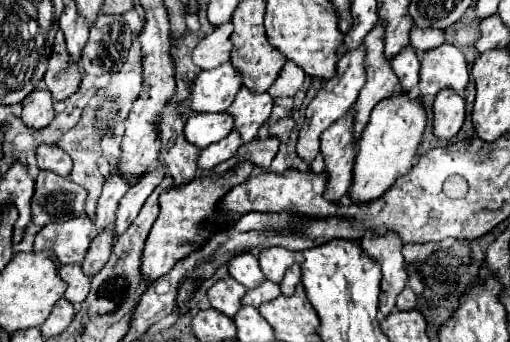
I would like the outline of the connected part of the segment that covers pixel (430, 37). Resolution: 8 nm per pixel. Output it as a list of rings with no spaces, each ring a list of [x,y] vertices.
[[[414,27],[410,31],[410,45],[416,51],[428,51],[444,43],[444,31],[442,29],[420,29]]]

